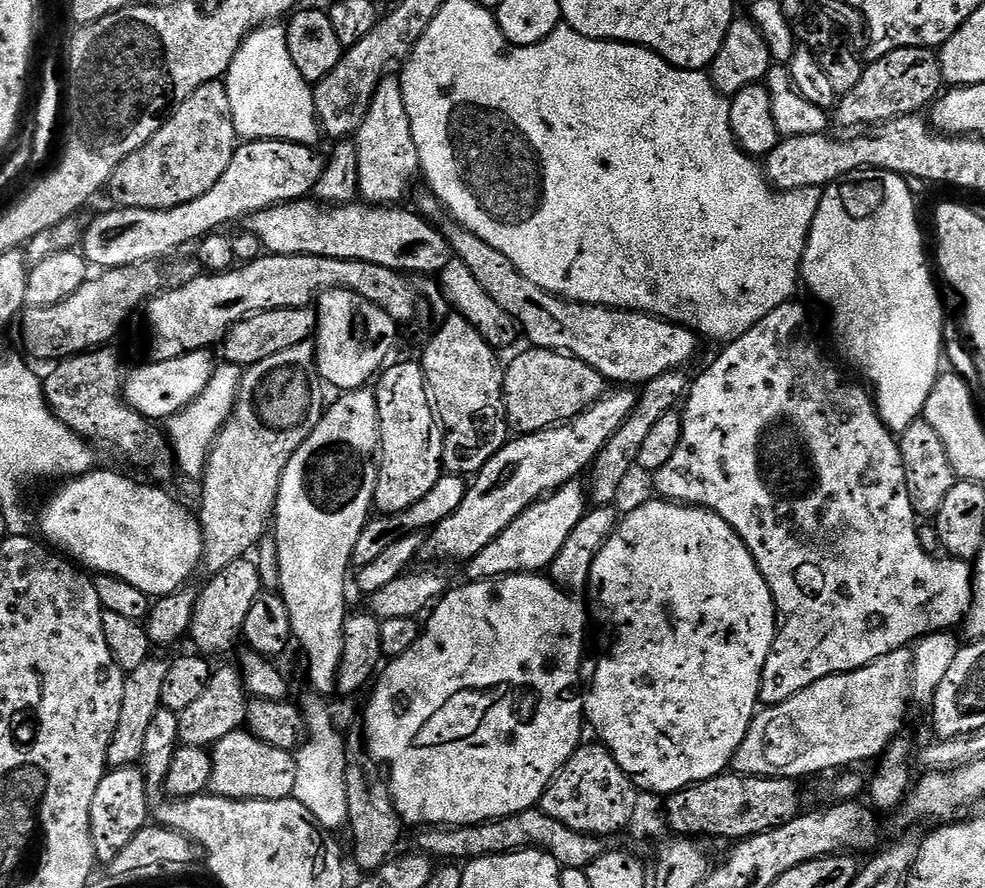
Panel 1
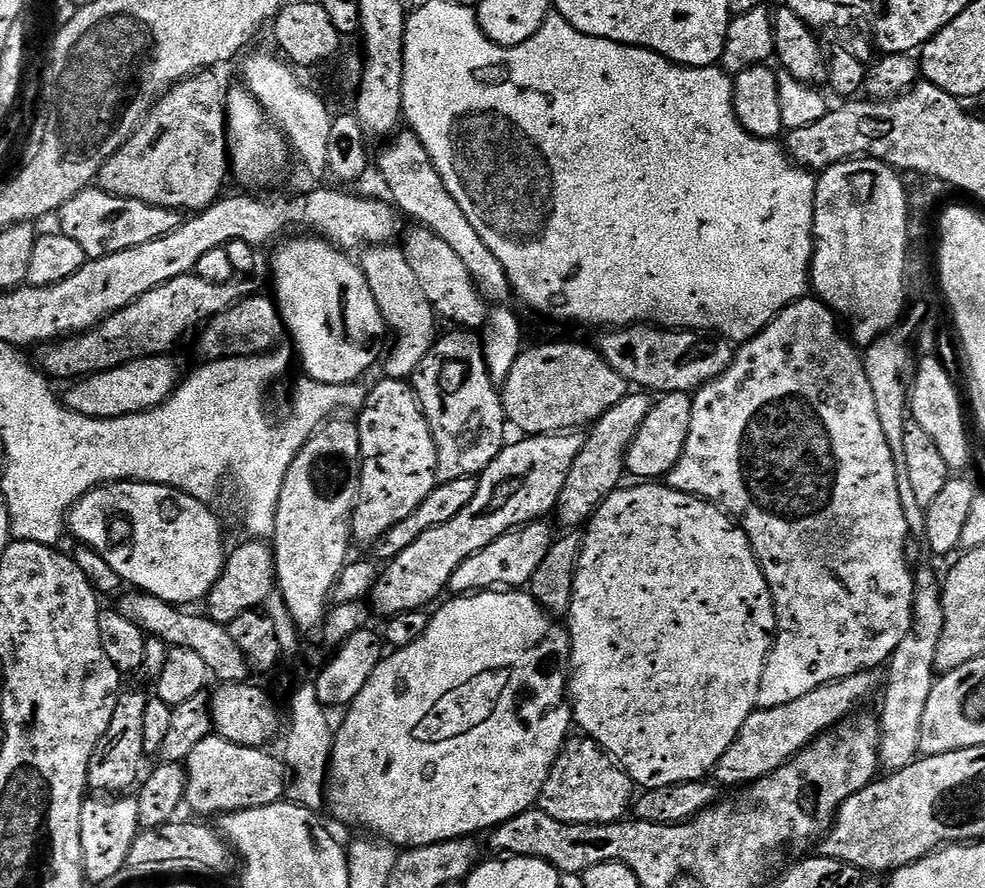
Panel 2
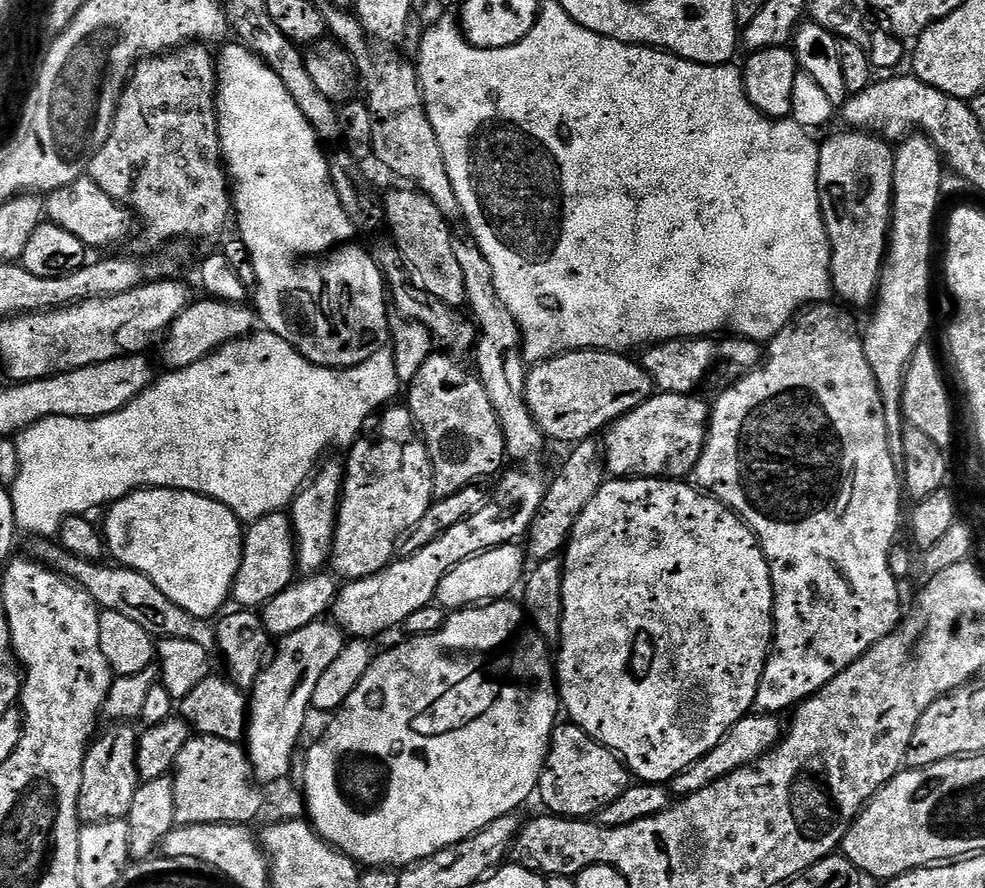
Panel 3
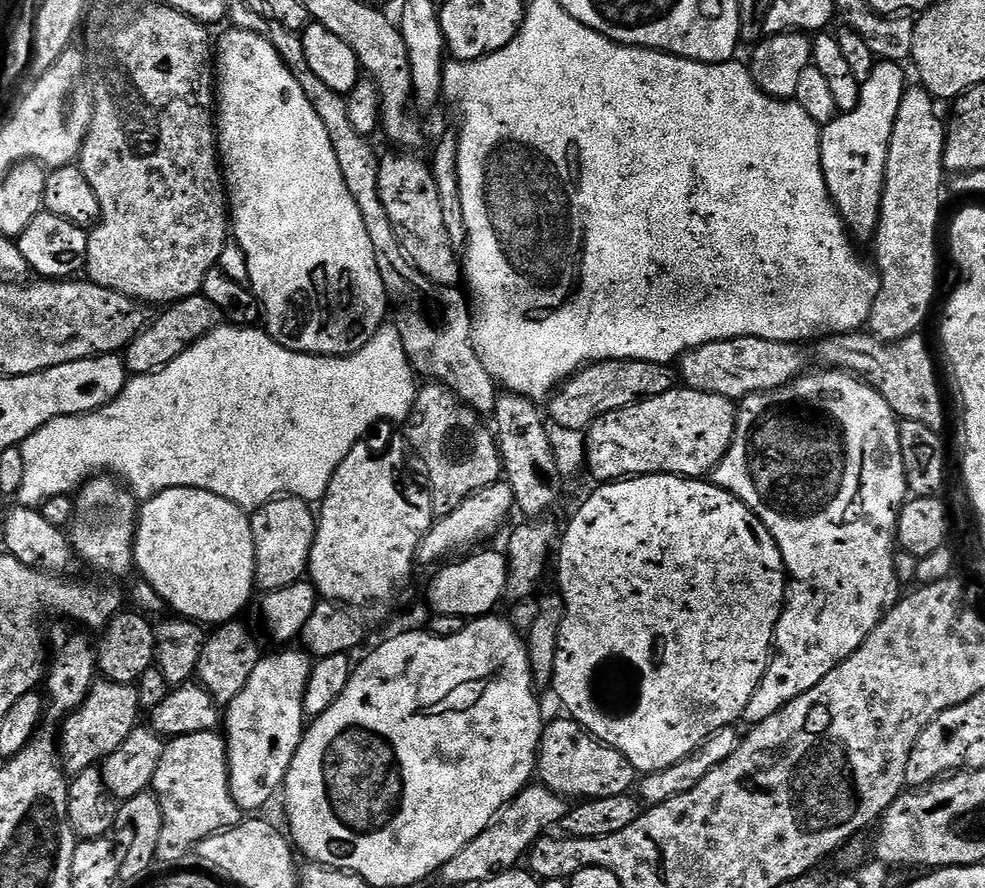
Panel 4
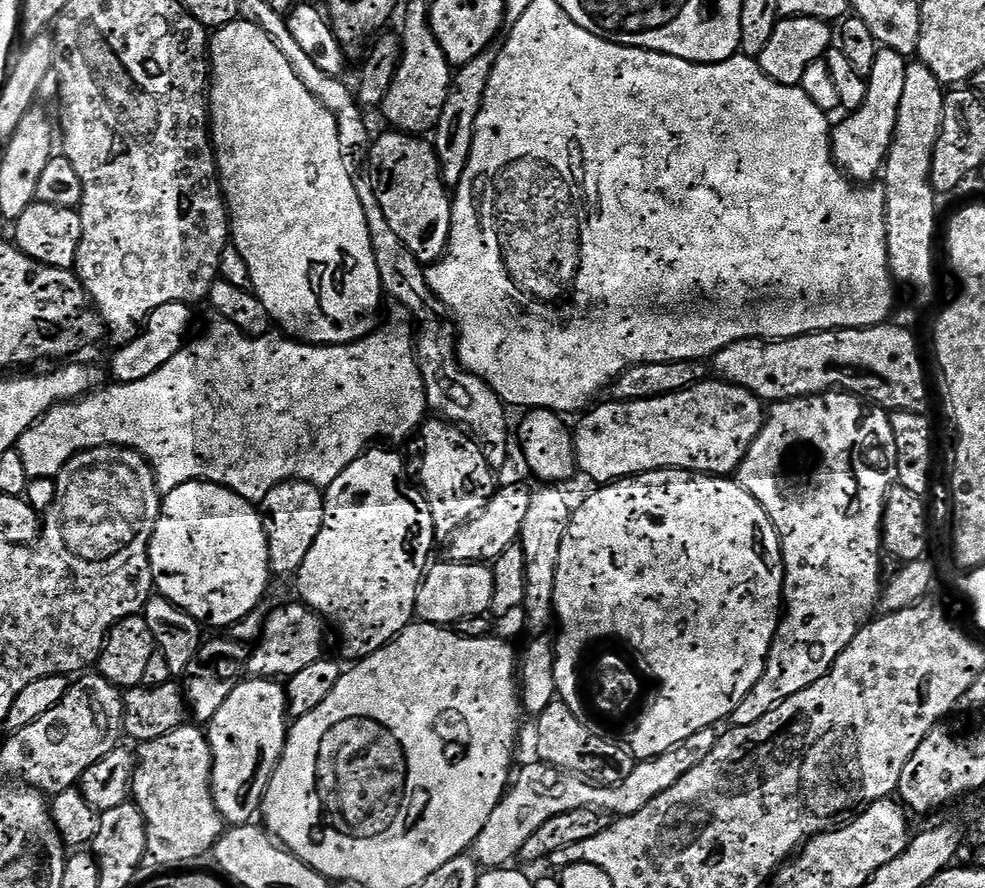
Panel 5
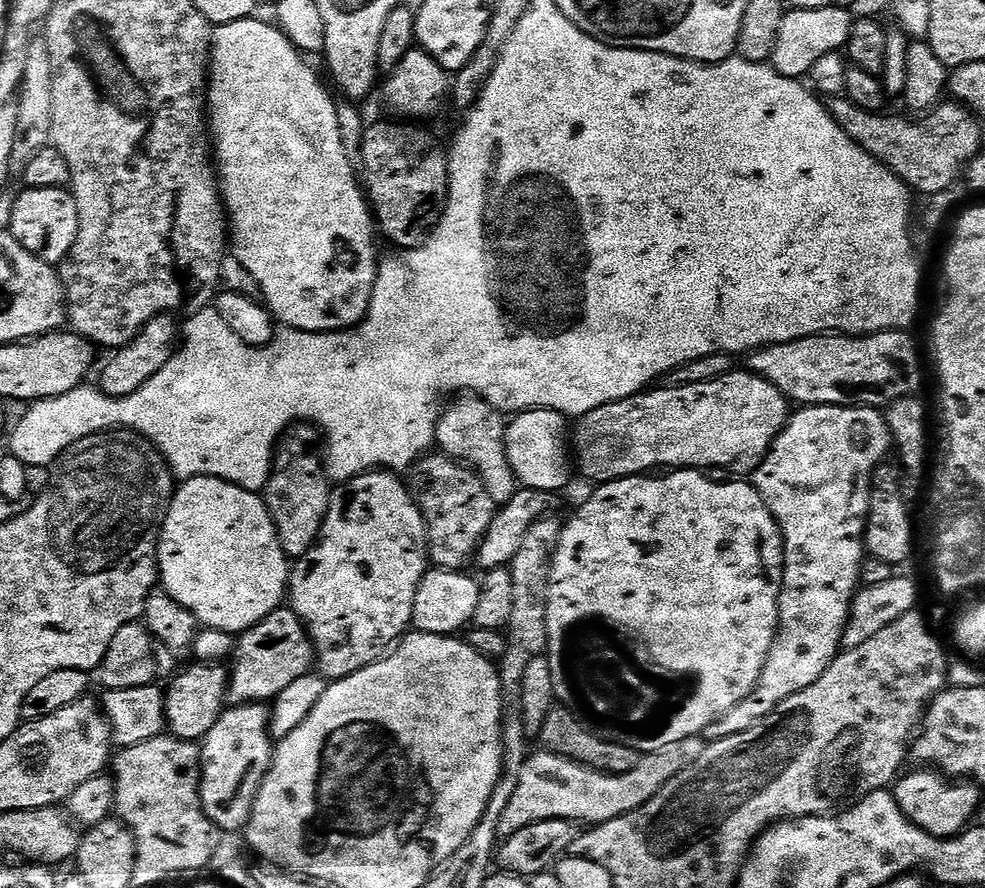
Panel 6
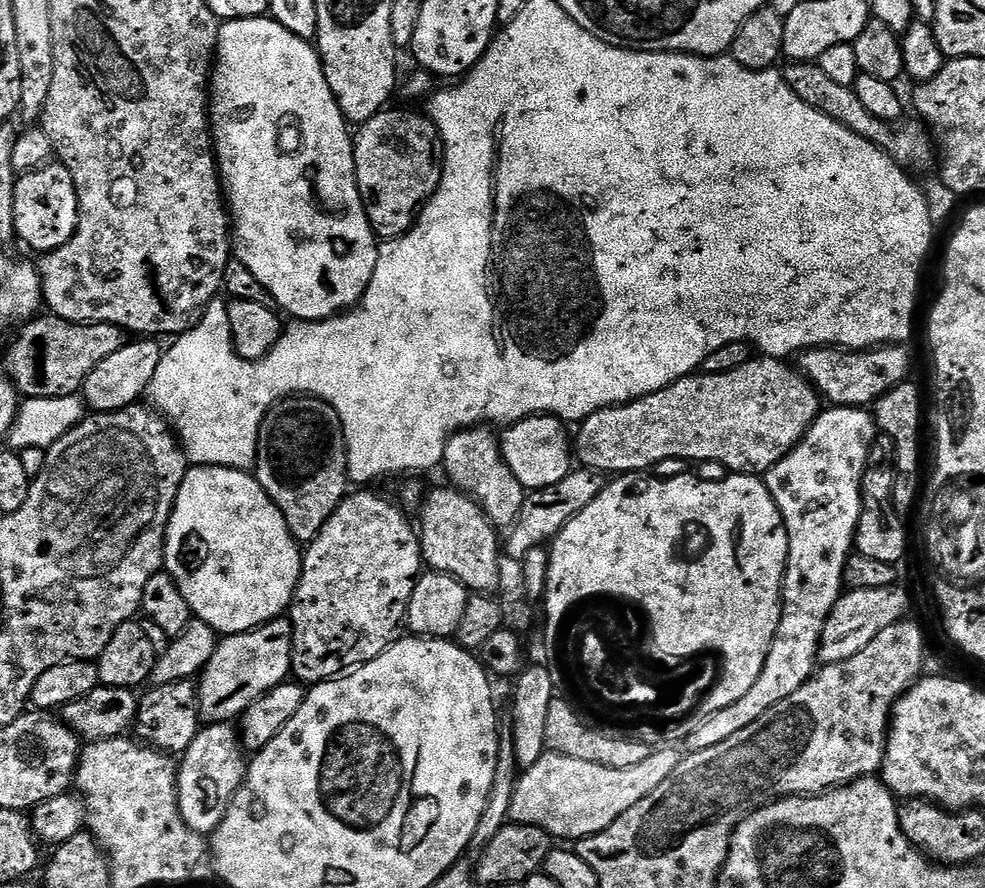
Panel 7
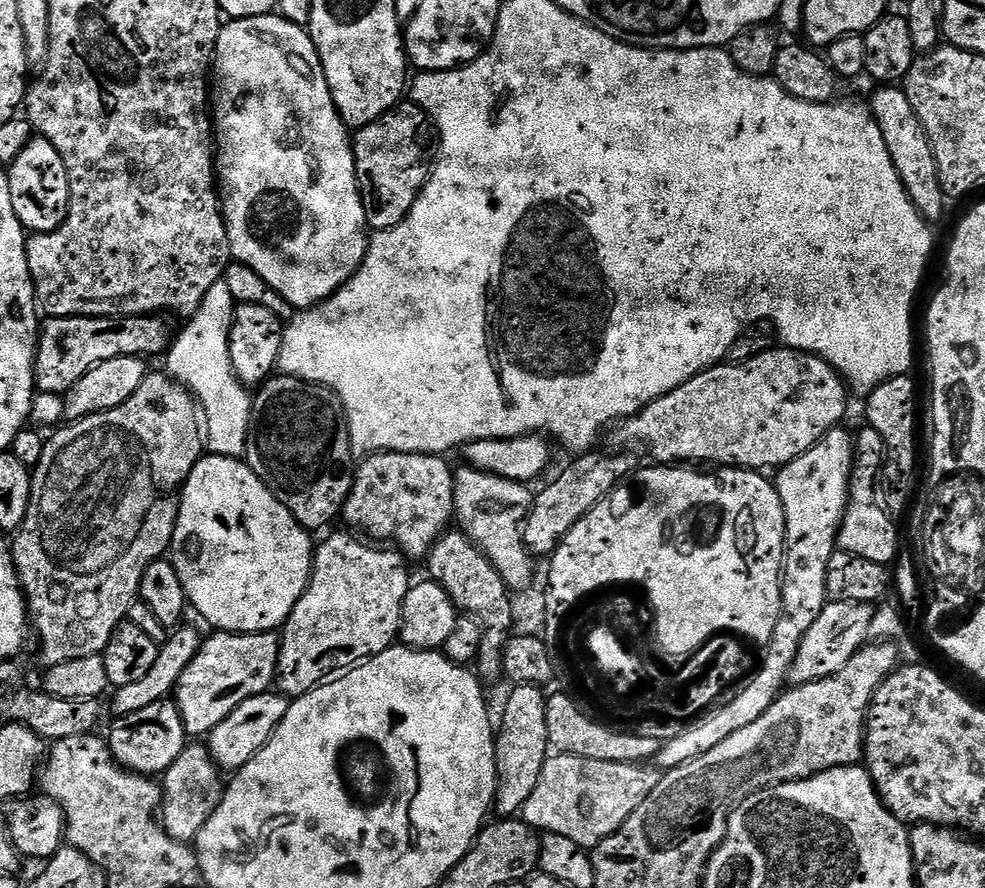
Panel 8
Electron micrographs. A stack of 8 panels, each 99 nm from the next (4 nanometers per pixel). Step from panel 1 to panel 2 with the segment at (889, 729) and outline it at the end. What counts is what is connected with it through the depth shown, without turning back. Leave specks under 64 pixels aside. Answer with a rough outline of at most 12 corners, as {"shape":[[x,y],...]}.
{"shape":[[872,670],[752,712],[710,773],[736,788],[769,776],[847,721]]}

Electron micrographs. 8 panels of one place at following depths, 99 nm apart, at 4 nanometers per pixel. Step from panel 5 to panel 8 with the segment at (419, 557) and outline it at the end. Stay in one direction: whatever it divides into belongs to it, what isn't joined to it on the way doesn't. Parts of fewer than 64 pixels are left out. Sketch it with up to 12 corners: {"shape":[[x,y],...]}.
{"shape":[[343,531],[282,625],[289,698],[400,635],[405,557]]}

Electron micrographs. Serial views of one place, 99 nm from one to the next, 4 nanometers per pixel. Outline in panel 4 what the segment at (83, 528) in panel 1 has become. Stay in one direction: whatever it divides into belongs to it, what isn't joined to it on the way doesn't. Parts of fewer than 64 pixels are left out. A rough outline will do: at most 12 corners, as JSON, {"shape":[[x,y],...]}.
{"shape":[[210,490],[138,508],[135,567],[177,617],[237,619],[252,521]]}

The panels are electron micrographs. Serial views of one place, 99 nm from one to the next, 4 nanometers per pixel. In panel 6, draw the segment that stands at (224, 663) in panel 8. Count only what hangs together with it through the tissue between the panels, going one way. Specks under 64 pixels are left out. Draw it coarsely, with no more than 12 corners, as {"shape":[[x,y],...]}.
{"shape":[[291,607],[239,633],[226,700],[275,701],[314,668]]}

